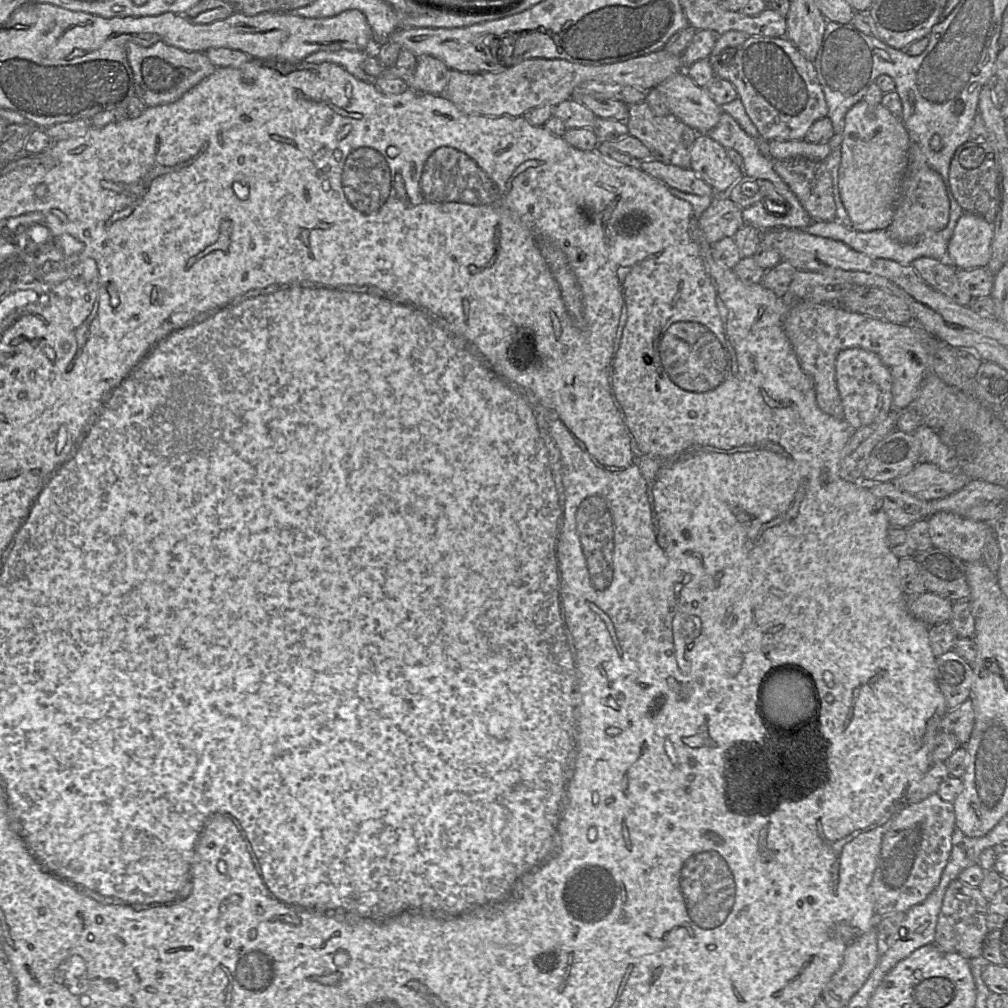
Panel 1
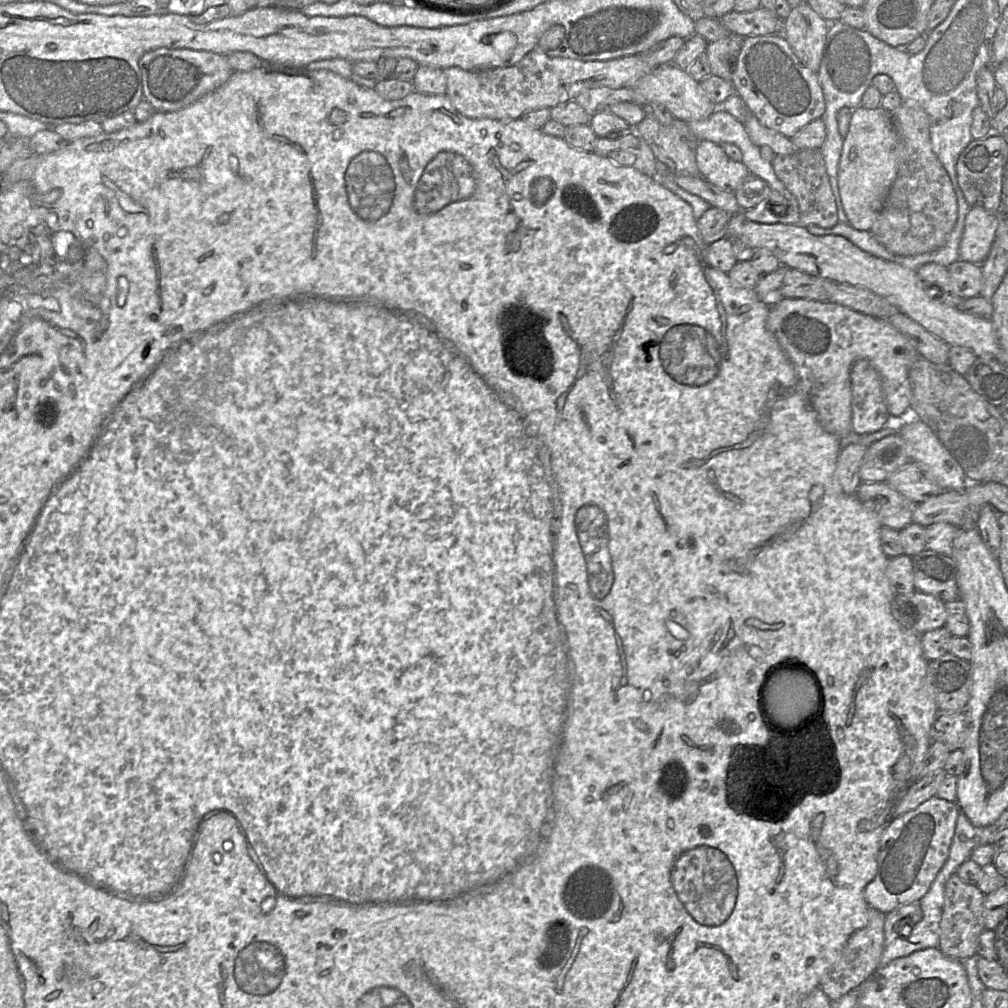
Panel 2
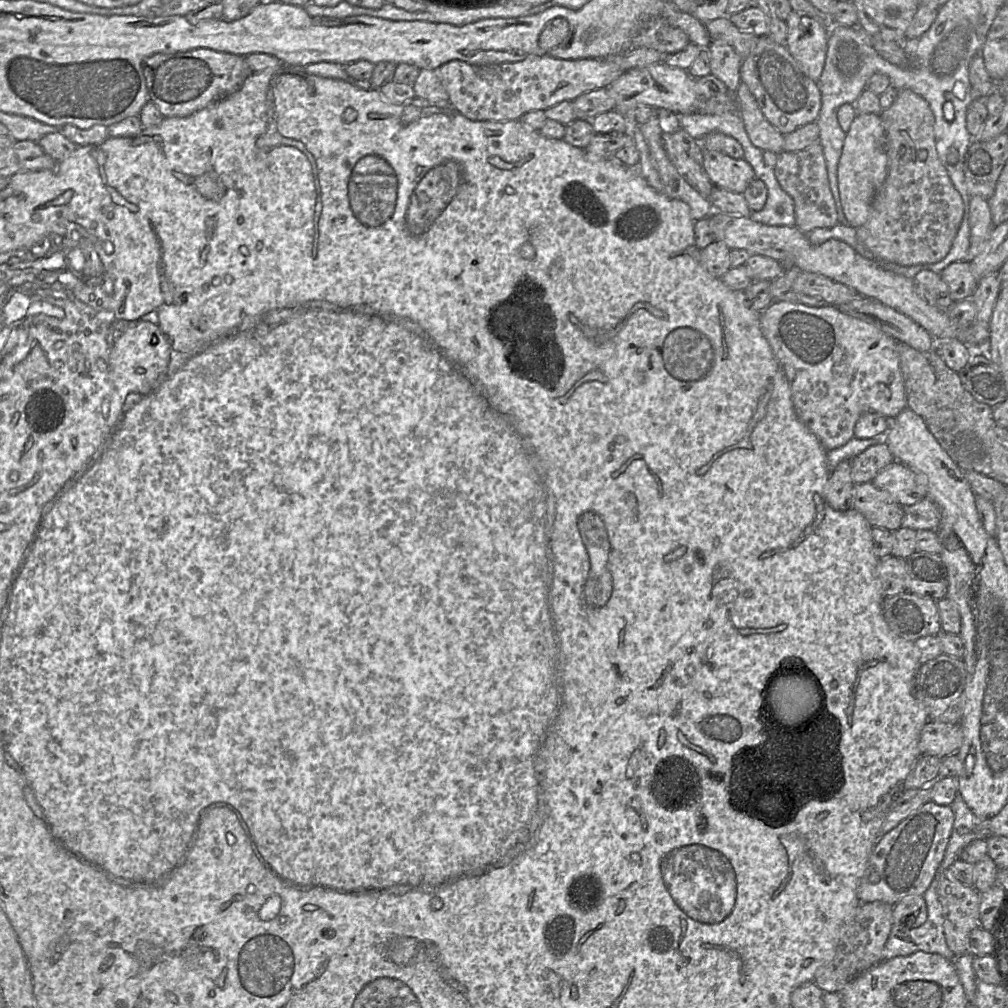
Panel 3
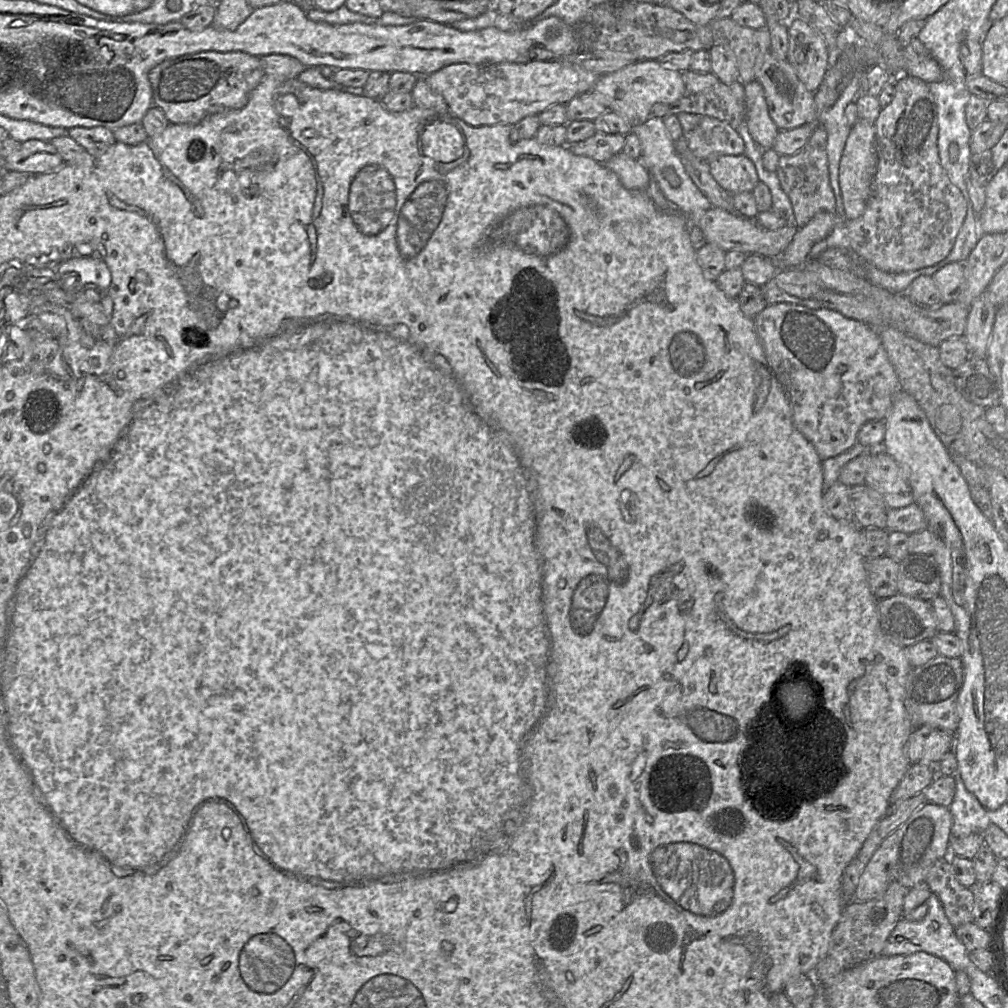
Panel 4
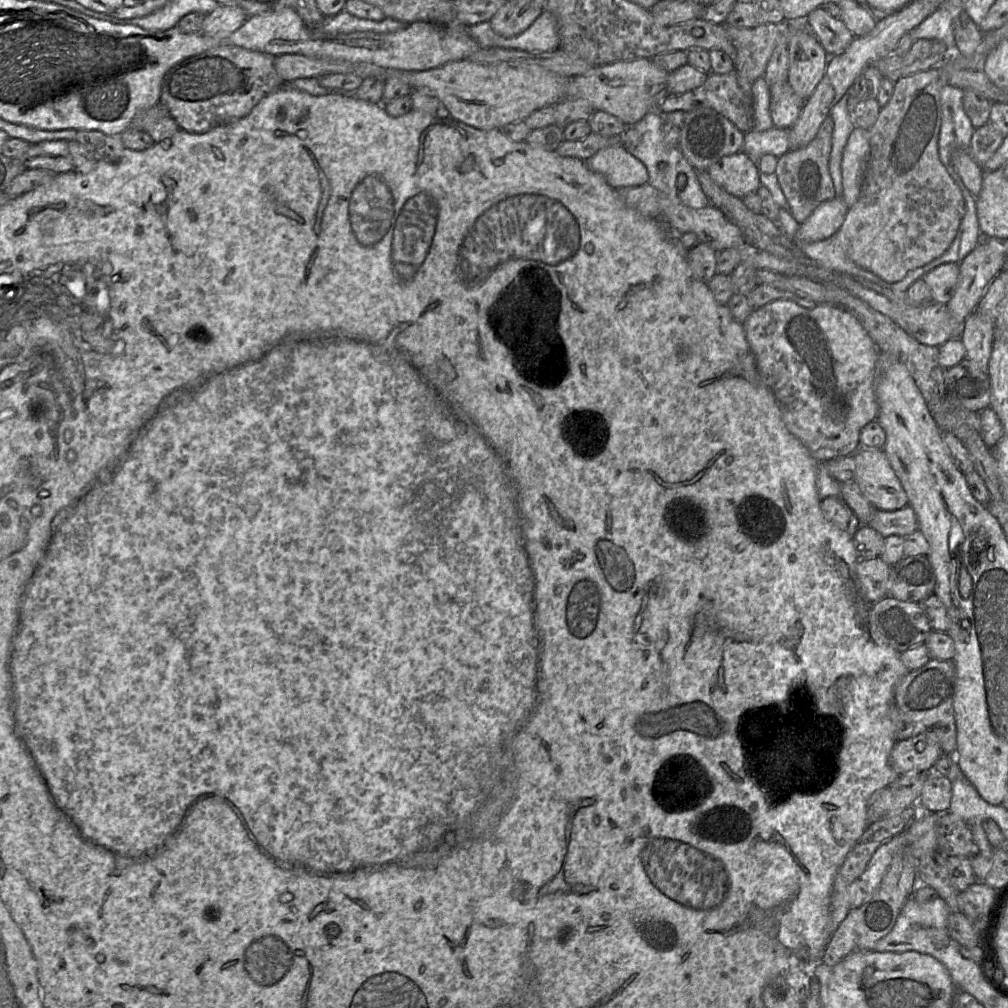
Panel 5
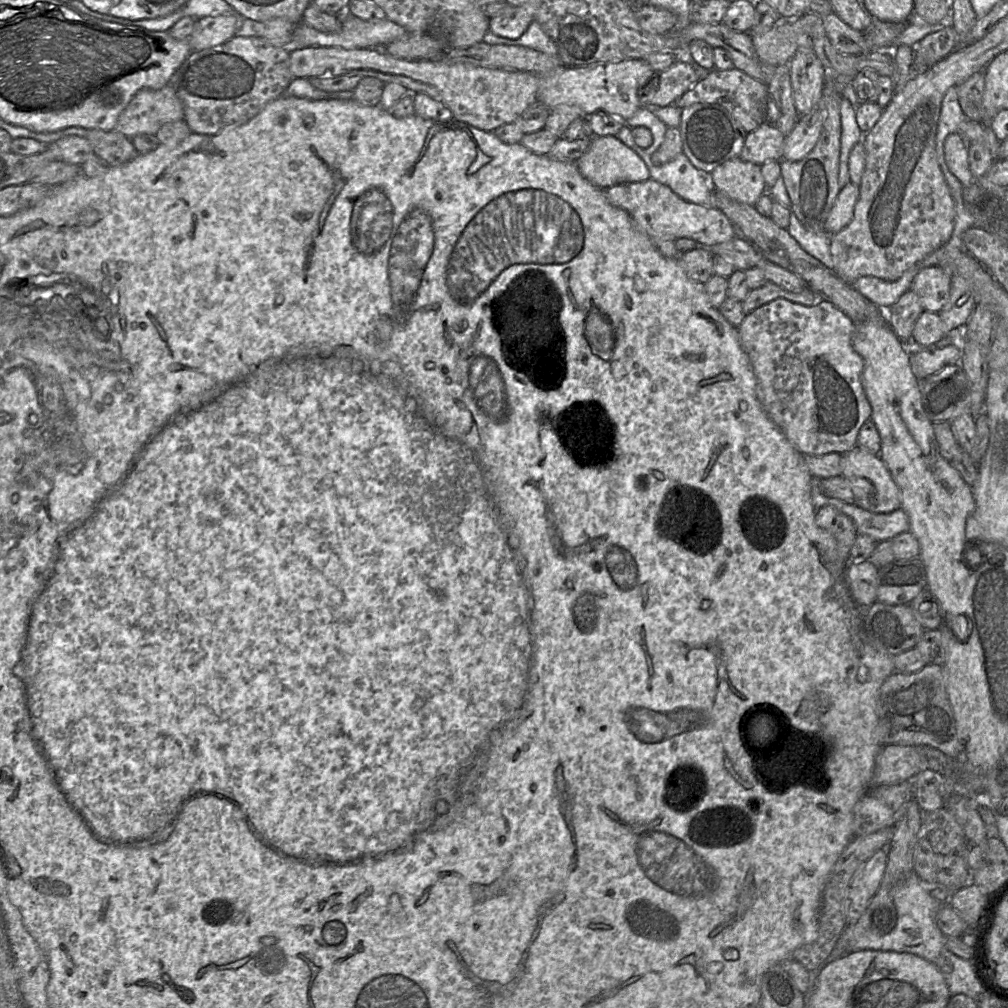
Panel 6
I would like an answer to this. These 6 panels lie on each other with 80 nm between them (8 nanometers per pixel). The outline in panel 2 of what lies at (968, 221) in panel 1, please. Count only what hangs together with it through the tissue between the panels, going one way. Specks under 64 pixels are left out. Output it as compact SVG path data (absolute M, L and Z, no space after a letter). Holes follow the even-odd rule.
M981 206L970 207L959 245L959 260L982 264L993 247L1000 220L1001 214L992 214Z

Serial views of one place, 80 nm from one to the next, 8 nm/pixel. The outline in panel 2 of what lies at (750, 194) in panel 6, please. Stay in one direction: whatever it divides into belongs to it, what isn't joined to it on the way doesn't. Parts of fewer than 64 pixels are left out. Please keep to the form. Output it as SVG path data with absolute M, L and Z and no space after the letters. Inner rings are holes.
M707 140L699 141L696 162L701 177L728 192L734 193L750 174L742 161L732 160L719 144Z

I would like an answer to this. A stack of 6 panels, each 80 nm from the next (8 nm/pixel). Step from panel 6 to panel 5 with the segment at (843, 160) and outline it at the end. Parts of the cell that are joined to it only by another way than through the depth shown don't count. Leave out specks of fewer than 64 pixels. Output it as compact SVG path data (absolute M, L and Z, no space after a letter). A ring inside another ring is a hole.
M849 90L831 108L829 113L834 122L832 147L829 159L829 170L833 180L836 197L842 197L843 193L841 171L843 150L851 132L856 127L853 118L849 115L847 111L848 99Z

